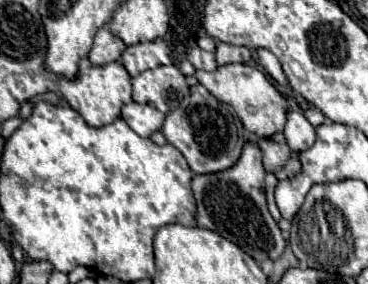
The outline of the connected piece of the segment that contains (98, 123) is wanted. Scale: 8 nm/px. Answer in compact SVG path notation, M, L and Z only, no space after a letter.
M83 59L79 63L79 75L75 81L65 81L57 79L59 83L59 93L67 99L67 103L85 119L89 127L103 127L107 123L113 123L119 113L123 103L131 103L131 77L123 69L121 63L109 63L109 65L91 65L89 59Z

